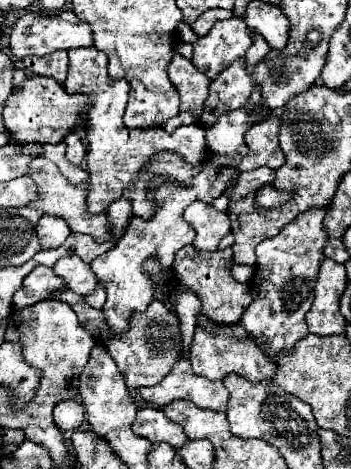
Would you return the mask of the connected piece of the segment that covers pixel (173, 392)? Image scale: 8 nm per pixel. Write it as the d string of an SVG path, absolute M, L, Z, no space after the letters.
M187 359L175 361L173 369L153 387L141 387L141 397L147 403L163 407L175 399L193 401L199 409L211 411L227 411L229 391L221 381L209 381L191 371L191 363Z

